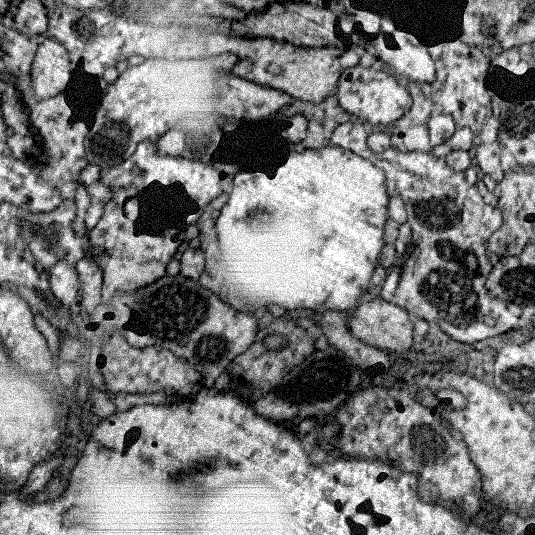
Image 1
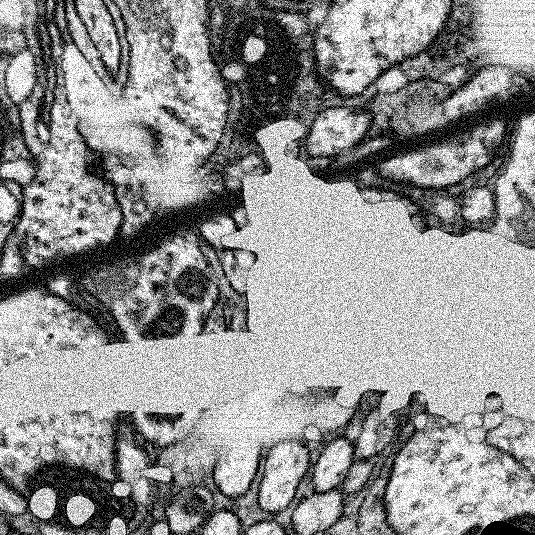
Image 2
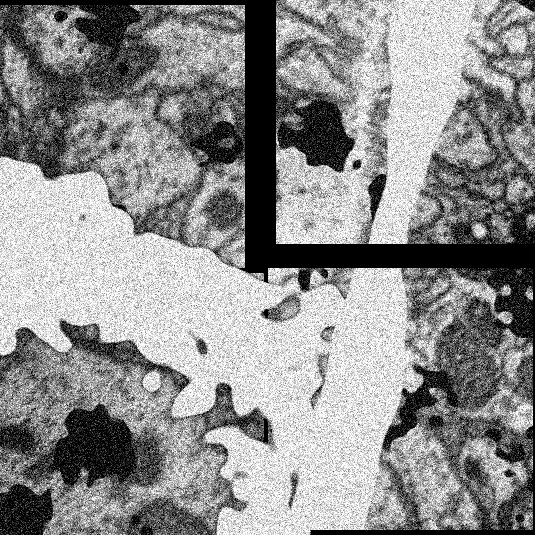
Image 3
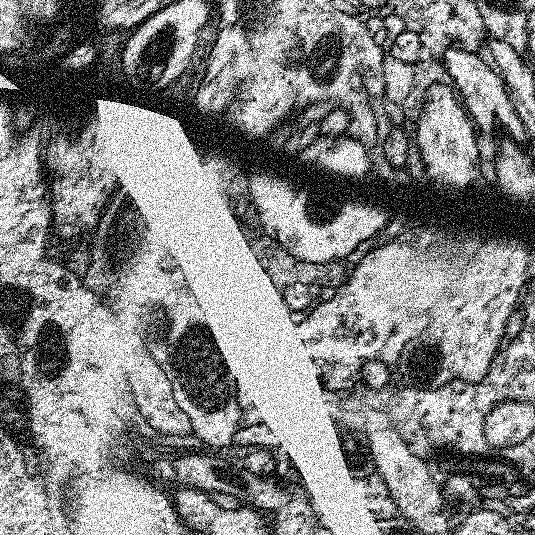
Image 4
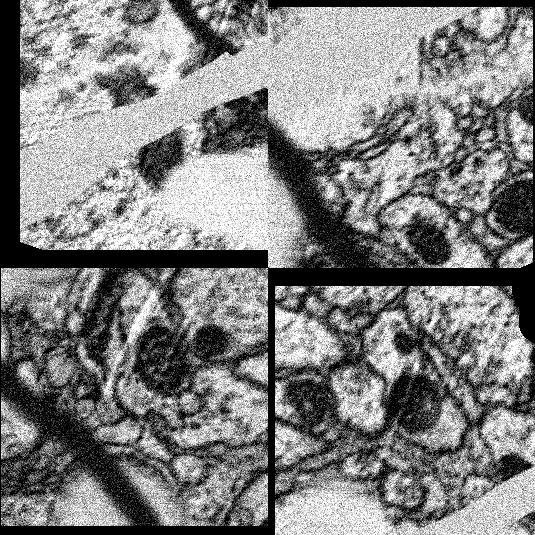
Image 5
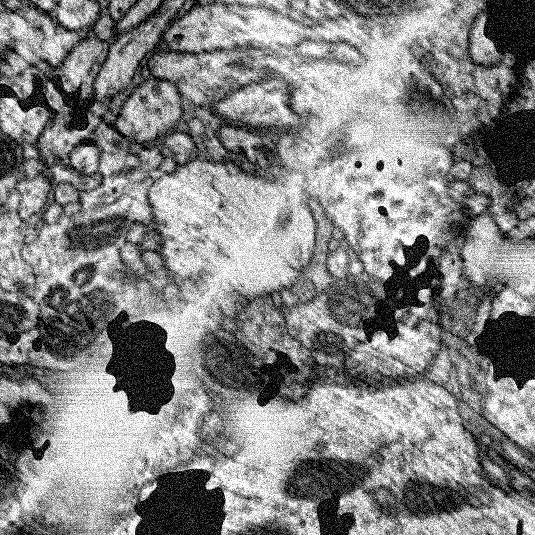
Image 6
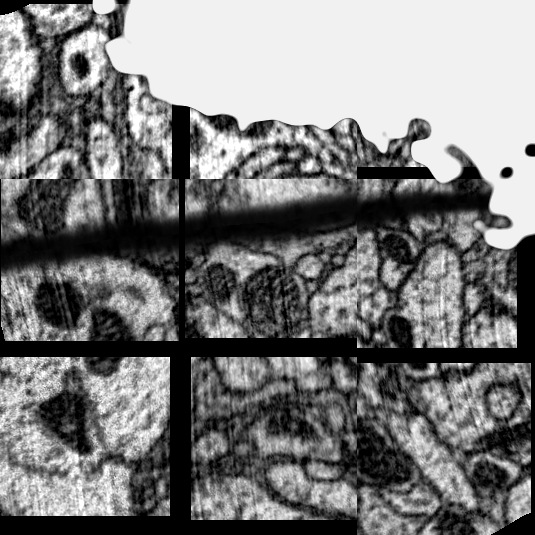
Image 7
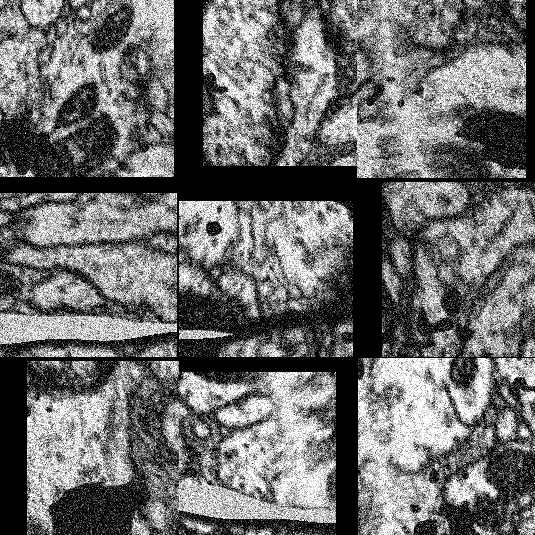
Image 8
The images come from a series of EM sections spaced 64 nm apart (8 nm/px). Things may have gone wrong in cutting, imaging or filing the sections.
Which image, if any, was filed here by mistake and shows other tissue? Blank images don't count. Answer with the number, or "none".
2

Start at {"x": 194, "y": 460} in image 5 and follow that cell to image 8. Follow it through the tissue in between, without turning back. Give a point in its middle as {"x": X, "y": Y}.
{"x": 507, "y": 422}

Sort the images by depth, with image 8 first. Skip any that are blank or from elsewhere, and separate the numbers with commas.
8, 3, 6, 1, 4, 7, 5

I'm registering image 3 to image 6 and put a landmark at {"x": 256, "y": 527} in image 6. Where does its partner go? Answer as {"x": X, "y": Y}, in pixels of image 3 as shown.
{"x": 181, "y": 515}

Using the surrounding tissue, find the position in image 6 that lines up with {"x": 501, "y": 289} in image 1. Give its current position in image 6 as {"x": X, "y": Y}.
{"x": 24, "y": 320}

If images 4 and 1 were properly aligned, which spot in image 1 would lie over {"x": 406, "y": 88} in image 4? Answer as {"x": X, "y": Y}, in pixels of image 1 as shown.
{"x": 414, "y": 130}

